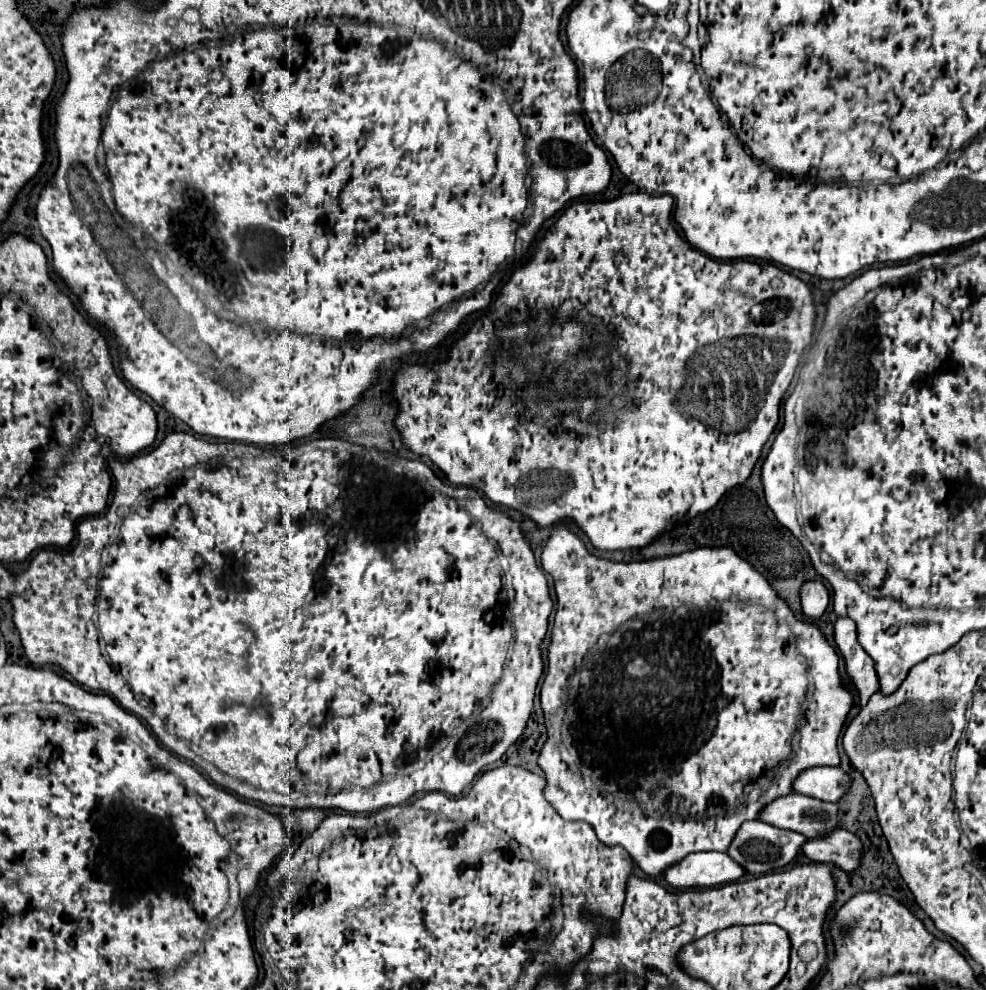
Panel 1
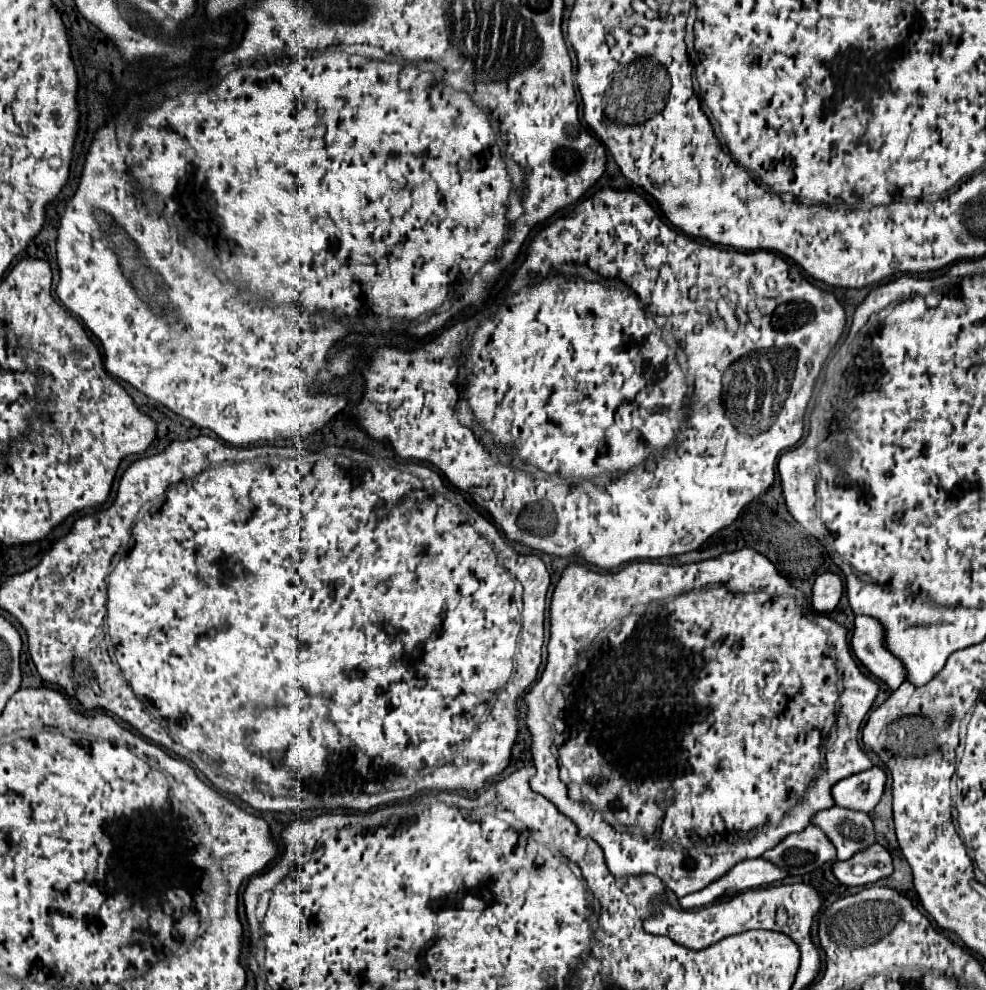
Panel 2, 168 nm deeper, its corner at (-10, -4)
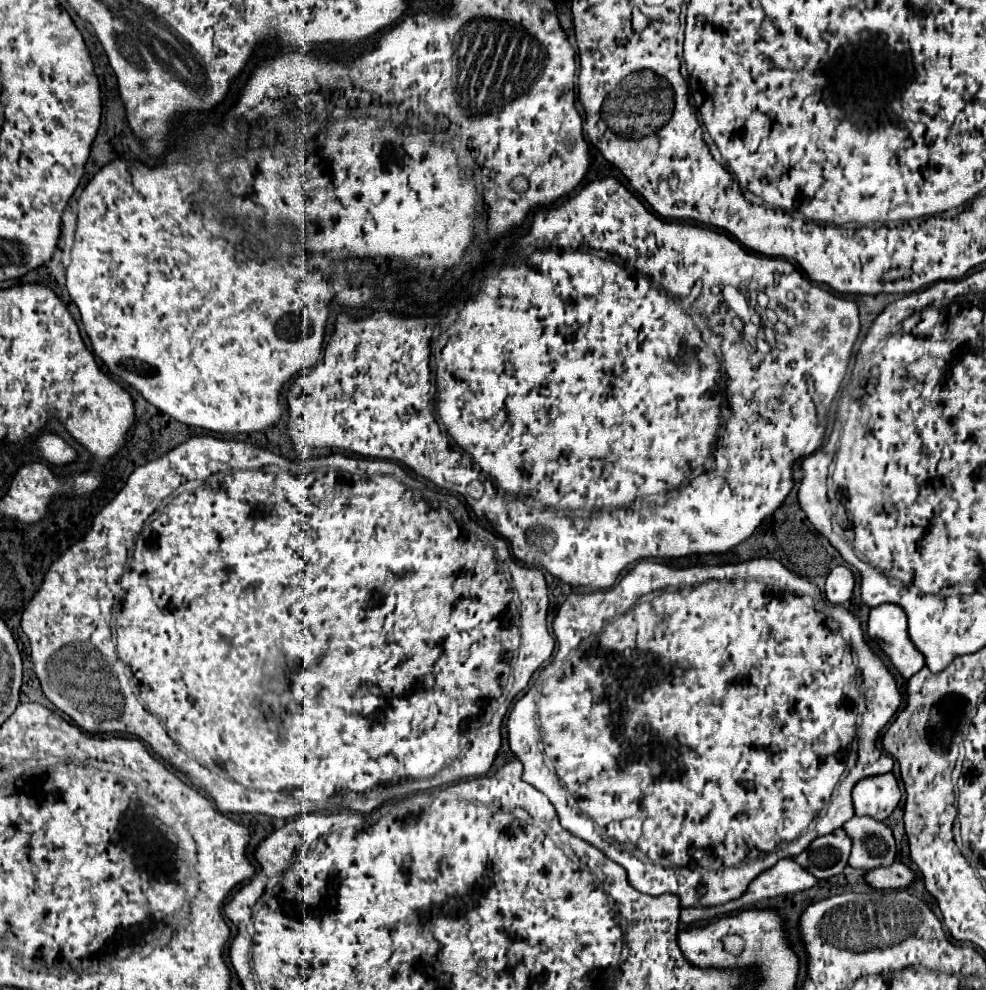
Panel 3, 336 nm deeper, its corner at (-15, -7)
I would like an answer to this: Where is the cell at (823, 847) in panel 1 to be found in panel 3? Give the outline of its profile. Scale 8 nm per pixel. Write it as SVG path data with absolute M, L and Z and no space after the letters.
M900 861L864 873L864 881L874 889L902 889L908 887L912 879L914 879L912 871Z

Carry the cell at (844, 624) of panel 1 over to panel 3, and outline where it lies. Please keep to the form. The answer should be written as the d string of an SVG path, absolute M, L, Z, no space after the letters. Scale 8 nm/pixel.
M884 603L870 611L868 637L876 641L878 649L890 657L892 665L904 679L910 679L924 667L924 657L910 643L906 631L906 615L898 605Z

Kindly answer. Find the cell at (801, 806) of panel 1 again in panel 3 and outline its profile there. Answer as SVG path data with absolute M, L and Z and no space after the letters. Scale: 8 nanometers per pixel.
M858 817L844 823L844 831L852 839L852 853L848 863L856 869L868 871L880 865L890 865L896 859L896 843L892 831L872 817Z

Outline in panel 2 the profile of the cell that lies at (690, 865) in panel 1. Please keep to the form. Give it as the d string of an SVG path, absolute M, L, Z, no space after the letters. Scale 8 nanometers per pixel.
M765 858L743 860L743 864L737 864L731 872L727 872L727 876L723 876L723 880L717 880L715 884L711 884L711 888L703 888L703 892L695 892L691 896L679 898L679 904L683 910L703 908L721 898L731 898L743 890L769 886L787 876L789 874L783 868L775 866L773 862L769 862Z

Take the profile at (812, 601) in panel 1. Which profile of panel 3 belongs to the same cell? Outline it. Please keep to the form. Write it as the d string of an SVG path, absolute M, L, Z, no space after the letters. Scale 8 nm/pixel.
M834 567L826 579L826 599L832 605L842 605L852 597L854 575L846 567Z

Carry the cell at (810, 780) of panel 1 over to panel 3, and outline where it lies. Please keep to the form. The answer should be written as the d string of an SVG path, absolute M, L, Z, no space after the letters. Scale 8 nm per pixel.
M892 773L866 777L852 789L852 803L856 815L868 815L876 821L884 821L898 805L900 789Z

